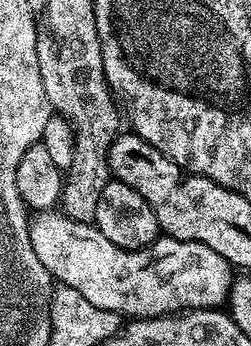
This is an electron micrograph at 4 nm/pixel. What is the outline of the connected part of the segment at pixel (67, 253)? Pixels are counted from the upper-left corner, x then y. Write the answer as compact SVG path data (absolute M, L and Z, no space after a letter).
M41 211L38 213L41 214L39 214L37 218L34 216L32 220L30 220L29 234L33 240L33 246L35 247L35 255L39 255L39 263L43 263L45 272L49 274L54 282L66 285L67 287L75 287L75 291L79 291L79 295L83 295L83 299L87 299L87 303L91 303L95 307L111 311L114 315L121 315L121 313L133 313L129 315L160 315L174 311L188 311L192 308L215 309L226 304L231 288L231 276L229 277L231 265L225 260L223 255L216 253L207 243L187 241L179 237L161 235L150 241L149 244L141 246L140 249L124 249L115 243L111 243L111 239L107 239L107 235L103 235L103 231L99 231L96 225L88 221L76 221L71 217L65 216L65 214L60 211Z

